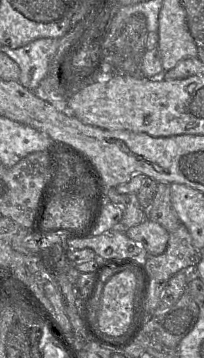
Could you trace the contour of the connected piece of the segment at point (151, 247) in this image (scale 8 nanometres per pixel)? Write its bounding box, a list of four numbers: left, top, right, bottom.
[125,219,169,256]

